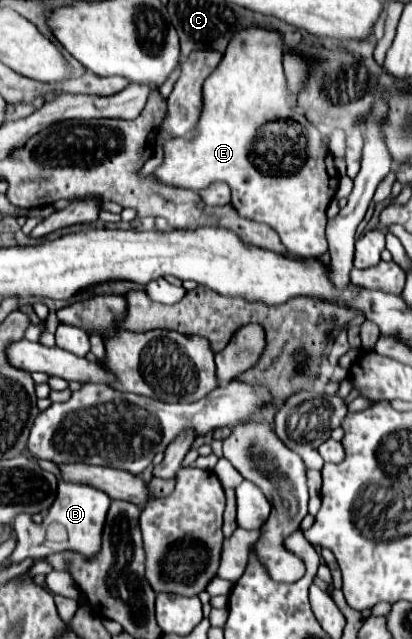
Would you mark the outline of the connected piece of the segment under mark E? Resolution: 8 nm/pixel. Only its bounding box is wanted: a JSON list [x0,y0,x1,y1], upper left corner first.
[155,26,339,258]

